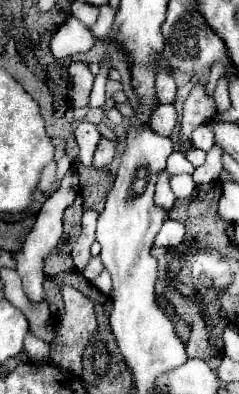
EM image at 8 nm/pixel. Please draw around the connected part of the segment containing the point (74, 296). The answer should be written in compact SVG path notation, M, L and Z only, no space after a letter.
M70 285L62 287L66 313L56 323L56 339L52 348L51 362L63 371L72 371L74 375L82 373L82 351L94 339L96 333L96 315L92 301L76 291Z

